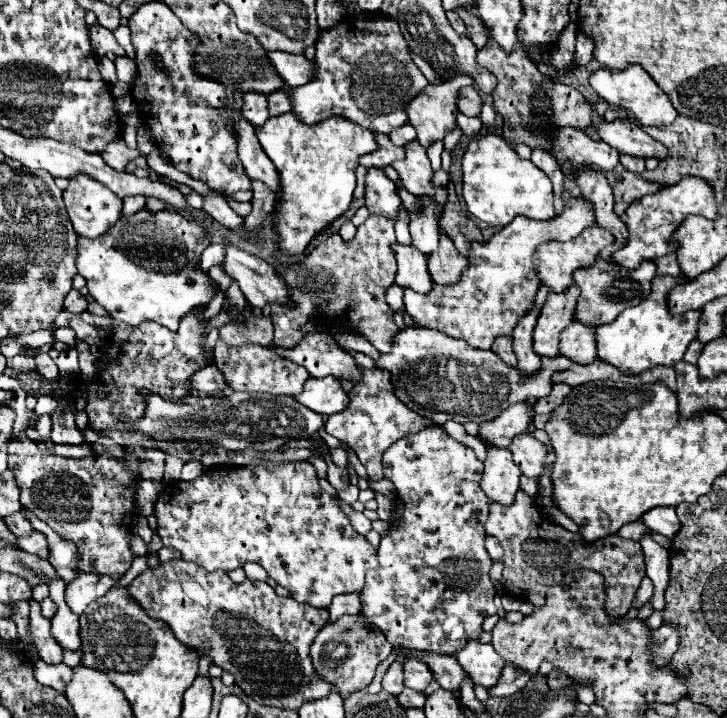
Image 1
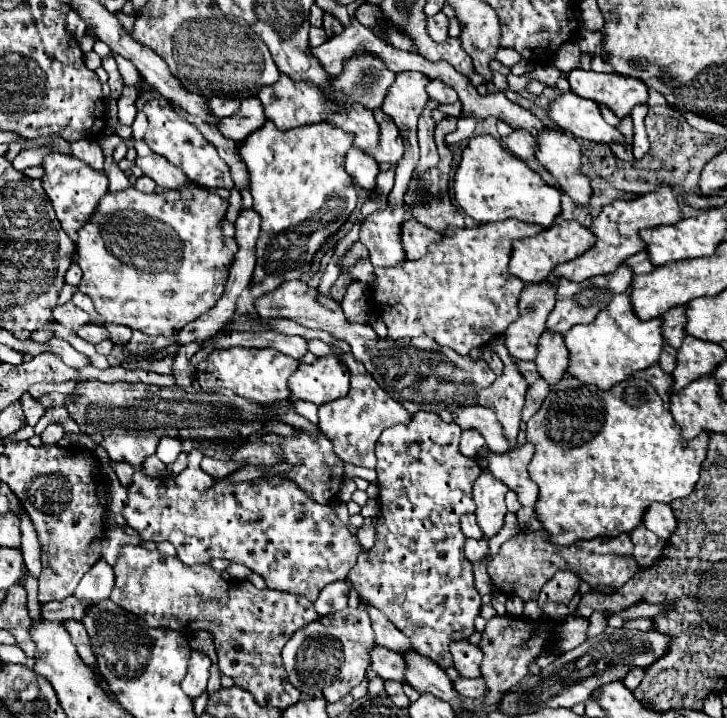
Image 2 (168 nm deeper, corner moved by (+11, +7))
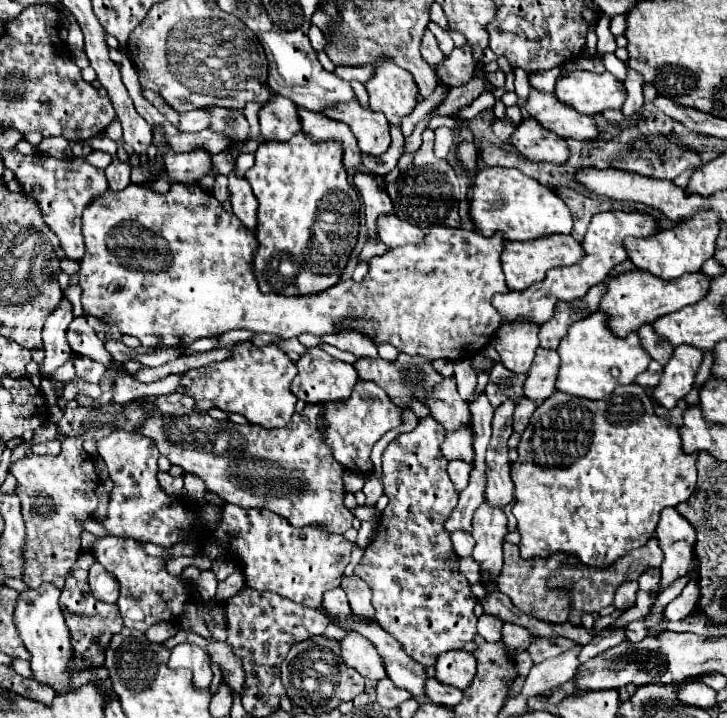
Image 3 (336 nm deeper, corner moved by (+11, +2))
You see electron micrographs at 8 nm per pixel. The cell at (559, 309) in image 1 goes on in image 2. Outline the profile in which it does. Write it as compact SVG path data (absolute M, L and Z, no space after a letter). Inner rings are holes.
M539 283L527 285L519 297L519 319L503 333L505 347L517 361L533 361L537 355L537 337L545 331L545 323L555 305L553 287Z

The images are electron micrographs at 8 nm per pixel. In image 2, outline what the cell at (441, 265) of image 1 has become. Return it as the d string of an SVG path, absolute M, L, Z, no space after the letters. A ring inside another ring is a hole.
M407 219L401 223L401 245L405 245L405 255L413 261L419 259L427 253L429 245L433 241L437 241L441 237L441 233L421 225L419 221Z

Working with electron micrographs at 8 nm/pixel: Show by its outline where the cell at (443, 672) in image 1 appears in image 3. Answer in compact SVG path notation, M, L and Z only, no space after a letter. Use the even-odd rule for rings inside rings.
M355 574L343 576L341 588L347 592L347 598L349 598L349 604L351 604L351 610L355 616L369 618L369 620L377 622L375 610L371 604L371 588L367 586L367 582L361 582L361 578L357 578Z

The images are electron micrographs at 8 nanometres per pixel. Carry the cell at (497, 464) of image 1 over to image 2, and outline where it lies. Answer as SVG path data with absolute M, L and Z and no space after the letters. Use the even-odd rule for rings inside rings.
M489 471L481 473L473 485L473 501L477 505L475 515L477 523L483 531L483 539L491 539L503 525L503 517L507 513L505 493L507 485L495 479Z

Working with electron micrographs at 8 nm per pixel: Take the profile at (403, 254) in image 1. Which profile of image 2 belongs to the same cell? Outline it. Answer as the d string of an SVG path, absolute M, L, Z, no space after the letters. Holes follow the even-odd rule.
M387 205L387 209L375 211L363 219L359 241L367 247L373 267L393 267L393 265L399 265L405 261L405 251L401 245L401 229L399 229L401 227L399 223L403 223L403 221L405 221L405 209L403 207L393 209L391 205Z

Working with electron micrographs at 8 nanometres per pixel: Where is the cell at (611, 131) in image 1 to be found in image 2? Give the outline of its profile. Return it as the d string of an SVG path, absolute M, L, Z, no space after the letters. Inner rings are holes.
M563 93L555 101L551 101L547 115L557 127L569 131L579 139L605 145L623 141L623 135L615 127L605 123L599 113L599 105L589 99L577 97L575 93Z

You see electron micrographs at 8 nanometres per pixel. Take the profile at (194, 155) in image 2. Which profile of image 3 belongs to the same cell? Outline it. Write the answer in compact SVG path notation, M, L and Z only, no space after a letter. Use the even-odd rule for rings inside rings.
M153 128L153 146L161 152L163 170L173 182L191 184L191 182L199 182L207 174L215 176L213 164L211 164L211 154L207 154L201 148L191 150L191 152L175 152L167 144L161 128Z

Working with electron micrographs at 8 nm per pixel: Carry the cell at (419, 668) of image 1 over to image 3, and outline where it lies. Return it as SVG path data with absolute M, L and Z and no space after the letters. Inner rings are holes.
M351 632L349 636L341 640L341 652L343 652L345 662L349 662L349 666L353 666L361 676L373 682L387 678L385 662L381 654L365 636Z

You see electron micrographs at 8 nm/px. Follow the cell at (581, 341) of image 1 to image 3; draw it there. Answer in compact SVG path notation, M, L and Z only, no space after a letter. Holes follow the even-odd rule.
M537 348L535 362L529 370L529 378L525 382L525 396L533 398L537 404L541 404L549 394L555 392L557 382L557 370L561 366L561 358L551 348Z

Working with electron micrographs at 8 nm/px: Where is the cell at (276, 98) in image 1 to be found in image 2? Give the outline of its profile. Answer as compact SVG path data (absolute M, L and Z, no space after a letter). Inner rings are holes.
M247 97L245 101L241 101L237 113L233 113L233 117L221 119L219 131L223 137L231 139L231 141L243 141L249 133L253 133L257 127L261 127L265 121L265 113L261 109L261 103L257 101L257 97Z

